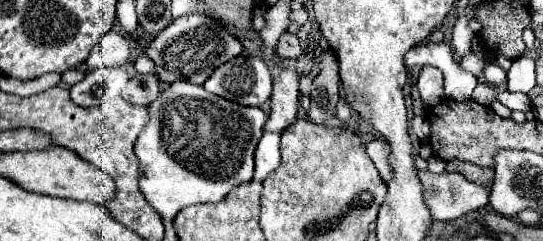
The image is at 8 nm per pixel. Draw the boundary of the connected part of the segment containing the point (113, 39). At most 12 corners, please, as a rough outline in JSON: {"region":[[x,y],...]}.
{"region":[[110,30],[90,52],[86,68],[122,66],[132,58],[128,38]]}

